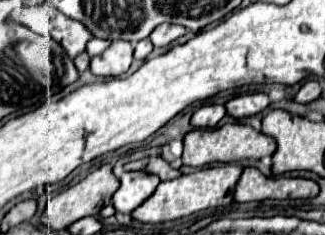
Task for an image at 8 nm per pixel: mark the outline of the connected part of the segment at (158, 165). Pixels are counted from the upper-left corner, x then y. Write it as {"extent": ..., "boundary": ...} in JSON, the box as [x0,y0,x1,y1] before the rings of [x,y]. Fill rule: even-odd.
{"extent":[124,156,182,180],"boundary":[[[148,156],[148,158],[142,158],[142,160],[136,160],[136,162],[128,162],[124,166],[126,172],[130,170],[142,170],[142,172],[150,172],[150,174],[156,174],[160,176],[160,180],[174,180],[178,178],[178,174],[182,176],[180,170],[174,170],[164,158],[160,156]]]}

